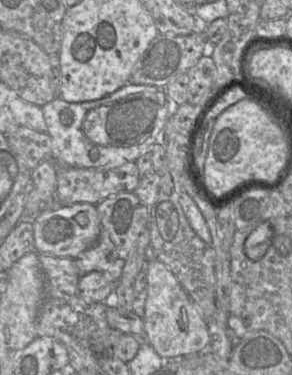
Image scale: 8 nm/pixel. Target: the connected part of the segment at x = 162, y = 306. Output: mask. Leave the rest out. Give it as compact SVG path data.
M157 259L148 261L146 269L147 299L142 317L146 341L164 359L180 359L206 351L210 343L210 334L207 322L196 304L161 261Z

